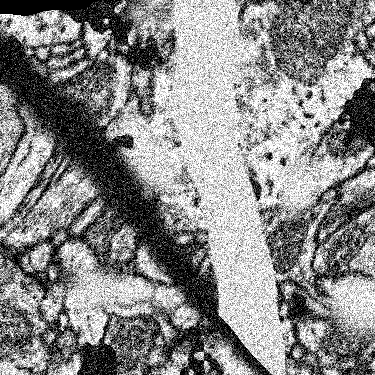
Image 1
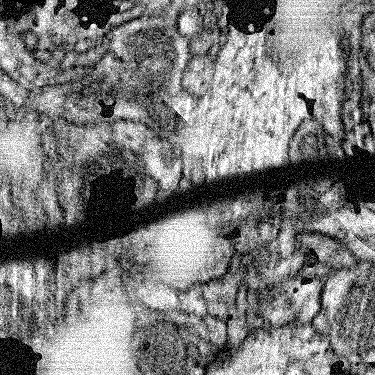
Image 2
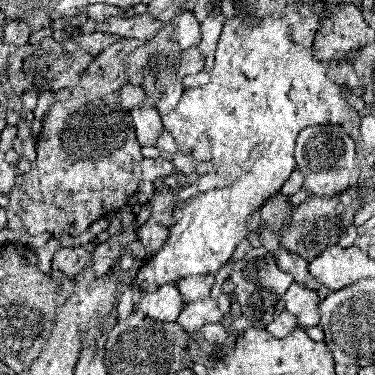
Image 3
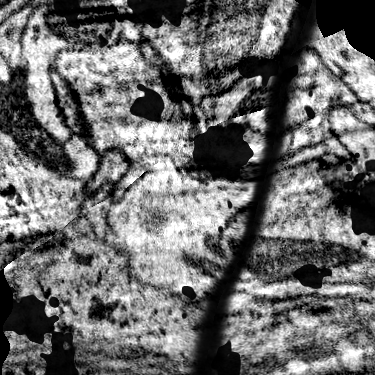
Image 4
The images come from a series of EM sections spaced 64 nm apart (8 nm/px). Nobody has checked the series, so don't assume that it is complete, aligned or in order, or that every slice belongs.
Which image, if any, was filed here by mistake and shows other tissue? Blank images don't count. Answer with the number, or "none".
4

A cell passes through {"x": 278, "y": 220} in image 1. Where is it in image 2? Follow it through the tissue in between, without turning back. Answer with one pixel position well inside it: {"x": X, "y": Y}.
{"x": 304, "y": 200}

